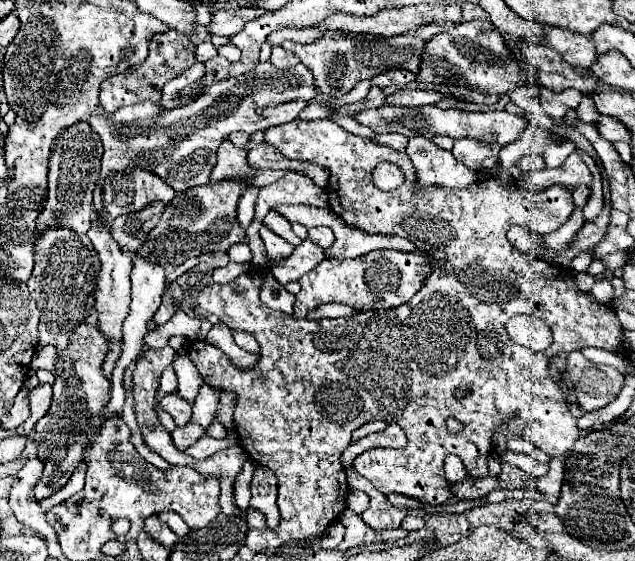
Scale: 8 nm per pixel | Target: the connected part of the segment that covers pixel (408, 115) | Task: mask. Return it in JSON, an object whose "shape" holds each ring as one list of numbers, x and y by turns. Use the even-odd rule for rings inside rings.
{"shape":[[383,105,383,107,377,107,377,109,367,109,359,115,355,115,355,119,343,117,343,115,333,117,335,123,339,123,347,131,353,131,353,135,359,135,359,137,373,137,375,133,401,133,409,139,415,137,415,135,423,135,423,137,447,135,451,139,465,139,467,137,467,139,477,139,477,141,485,141,485,143,497,143,497,145,503,147,507,143,517,141,521,137,521,133,525,131,525,117,511,115,507,111,491,111,491,113,469,113,469,111,459,111,459,109,445,109,443,111,437,105,411,107,411,109,409,107]]}

